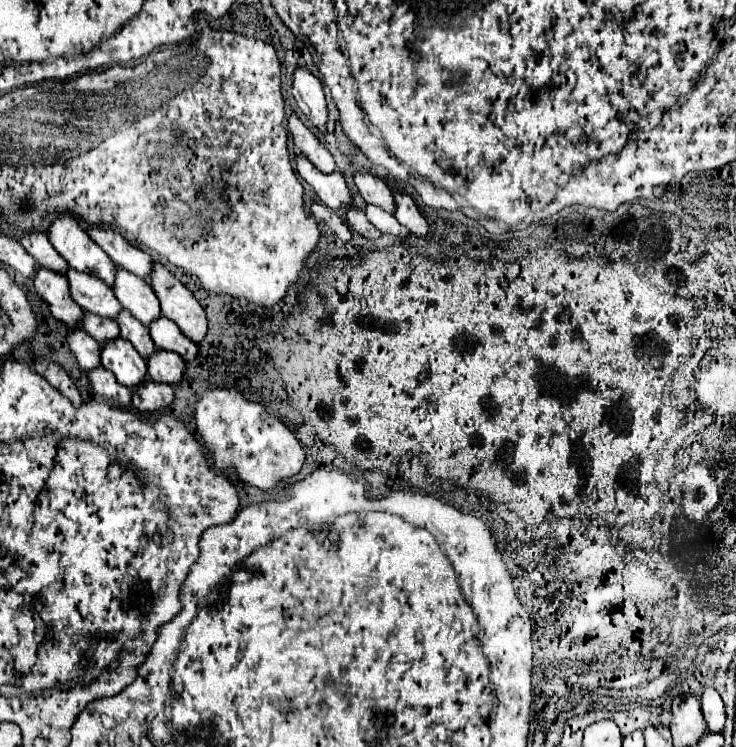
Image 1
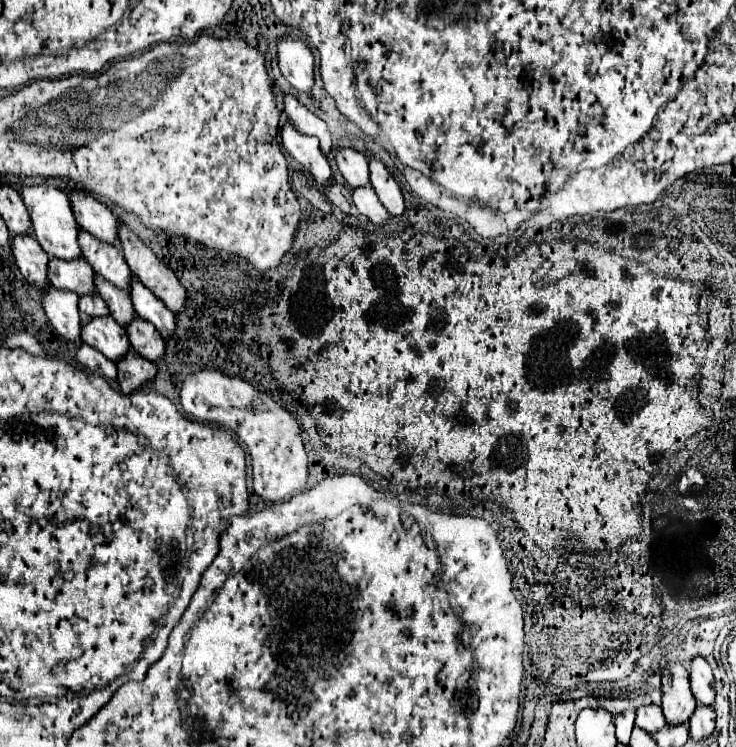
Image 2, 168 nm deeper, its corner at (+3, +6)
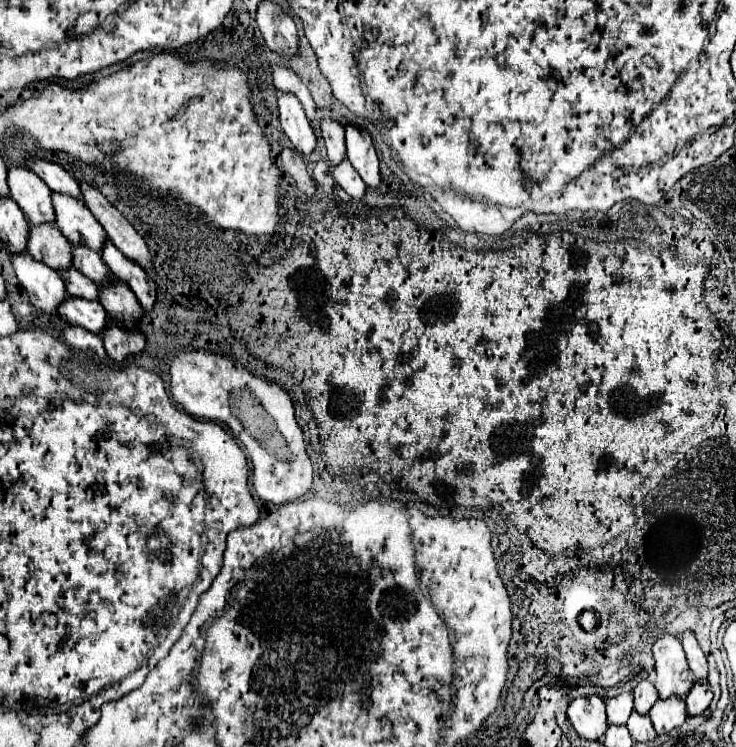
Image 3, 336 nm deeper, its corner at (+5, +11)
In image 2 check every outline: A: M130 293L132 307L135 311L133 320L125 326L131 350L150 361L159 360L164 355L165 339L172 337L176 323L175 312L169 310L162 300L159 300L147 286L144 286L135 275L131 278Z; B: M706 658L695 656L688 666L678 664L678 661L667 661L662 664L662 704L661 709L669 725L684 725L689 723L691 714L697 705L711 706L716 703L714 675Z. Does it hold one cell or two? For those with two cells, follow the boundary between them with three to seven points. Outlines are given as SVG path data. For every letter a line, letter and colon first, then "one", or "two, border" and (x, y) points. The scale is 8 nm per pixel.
A: two, border (136, 316), (149, 321), (164, 339)
B: two, border (688, 666), (691, 694), (697, 704)

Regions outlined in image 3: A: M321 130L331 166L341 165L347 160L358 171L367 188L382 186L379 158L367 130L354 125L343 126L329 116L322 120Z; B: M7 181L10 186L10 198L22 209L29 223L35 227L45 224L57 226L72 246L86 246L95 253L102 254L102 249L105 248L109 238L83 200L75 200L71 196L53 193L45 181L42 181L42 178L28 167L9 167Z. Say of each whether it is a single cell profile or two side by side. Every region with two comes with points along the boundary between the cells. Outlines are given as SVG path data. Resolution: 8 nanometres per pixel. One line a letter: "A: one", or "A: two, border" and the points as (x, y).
A: two, border (345, 126), (344, 138), (347, 159)
B: two, border (52, 192), (51, 197), (56, 213), (57, 225)

